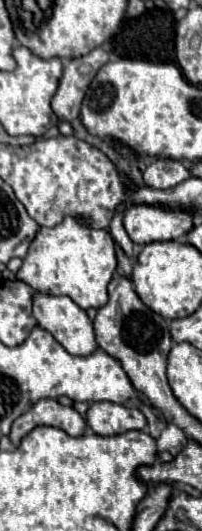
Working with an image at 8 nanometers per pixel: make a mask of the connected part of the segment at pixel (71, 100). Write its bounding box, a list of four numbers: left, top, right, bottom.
[52,47,108,121]

